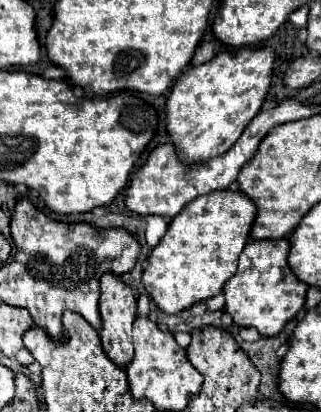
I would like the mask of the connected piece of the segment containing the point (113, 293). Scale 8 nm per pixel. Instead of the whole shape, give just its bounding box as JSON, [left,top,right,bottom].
[100,272,136,368]

